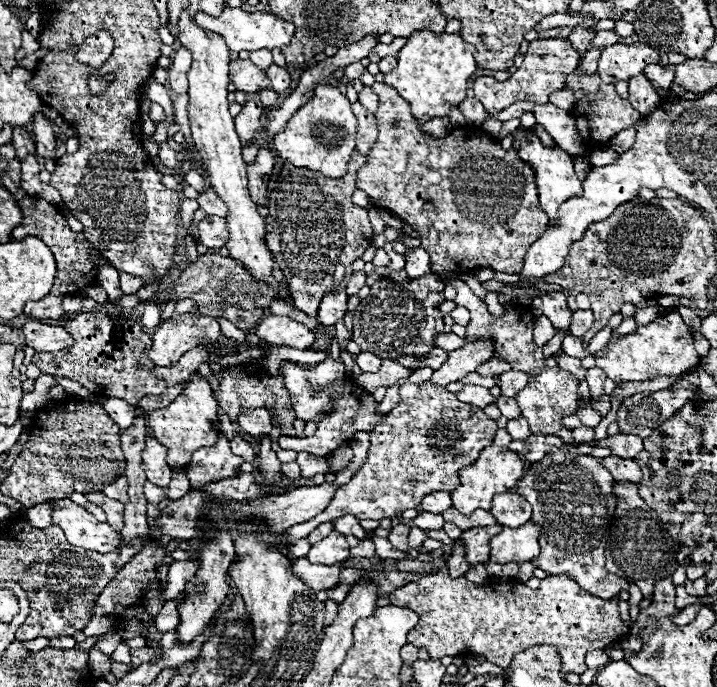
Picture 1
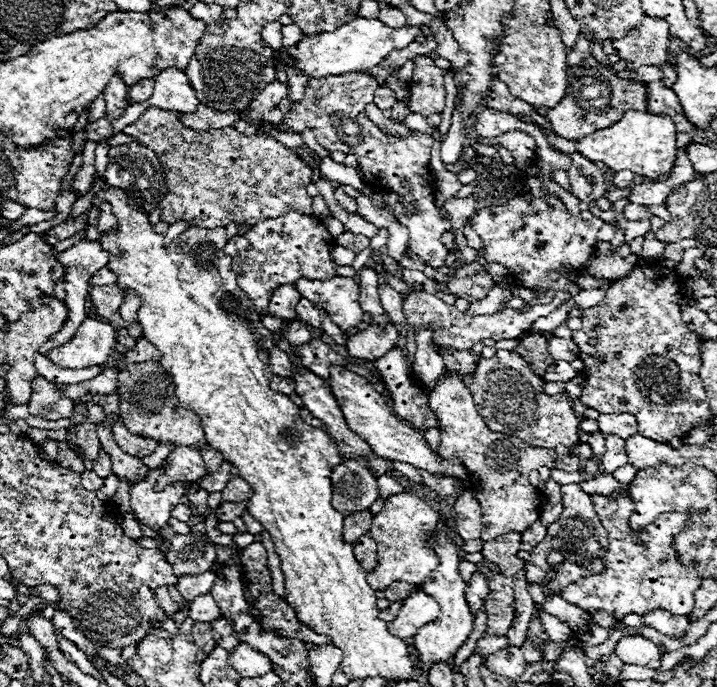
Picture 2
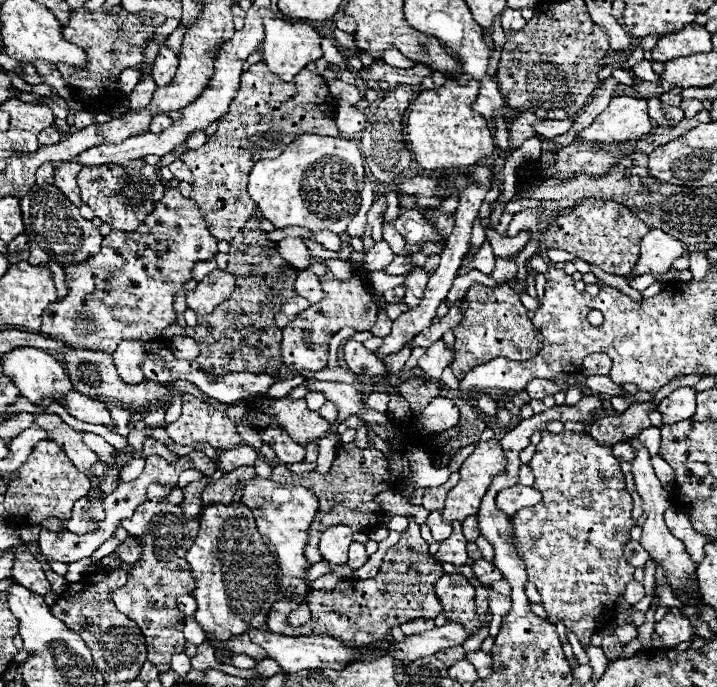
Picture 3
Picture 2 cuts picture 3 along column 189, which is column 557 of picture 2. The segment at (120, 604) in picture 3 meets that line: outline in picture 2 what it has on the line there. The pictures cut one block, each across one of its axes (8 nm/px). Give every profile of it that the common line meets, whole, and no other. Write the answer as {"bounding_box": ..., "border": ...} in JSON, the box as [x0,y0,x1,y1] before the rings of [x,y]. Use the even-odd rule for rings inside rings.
{"bounding_box":[526,484,610,594],"border":[[[578,484],[562,486],[562,506],[564,506],[564,510],[562,510],[560,518],[554,524],[548,526],[546,538],[530,552],[530,558],[526,562],[526,582],[528,584],[544,584],[546,574],[554,570],[556,576],[548,582],[548,588],[556,590],[558,594],[560,594],[562,588],[566,588],[566,584],[572,584],[580,578],[604,572],[604,552],[610,546],[608,534],[606,534],[602,522],[596,516],[590,494],[582,492],[582,488]],[[554,548],[560,548],[560,552],[566,556],[566,562],[550,568],[546,558]]]}

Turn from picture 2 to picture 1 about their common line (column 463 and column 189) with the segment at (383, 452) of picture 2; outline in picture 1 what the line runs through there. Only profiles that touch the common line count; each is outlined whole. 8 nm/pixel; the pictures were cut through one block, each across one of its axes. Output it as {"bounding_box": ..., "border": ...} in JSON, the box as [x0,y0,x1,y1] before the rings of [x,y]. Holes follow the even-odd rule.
{"bounding_box":[186,434,244,490],"border":[[[220,434],[214,446],[204,446],[194,452],[190,464],[186,466],[186,474],[194,490],[200,490],[204,484],[218,482],[224,478],[232,478],[244,460],[230,450],[230,440]]]}

